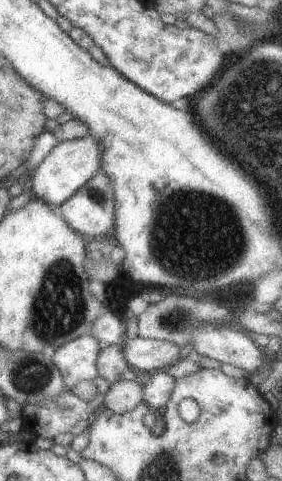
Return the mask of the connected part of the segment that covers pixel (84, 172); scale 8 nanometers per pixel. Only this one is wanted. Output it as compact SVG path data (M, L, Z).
M85 135L79 139L58 142L32 171L26 184L33 191L34 198L41 199L53 207L60 207L75 191L79 191L100 167L101 147L91 135Z

